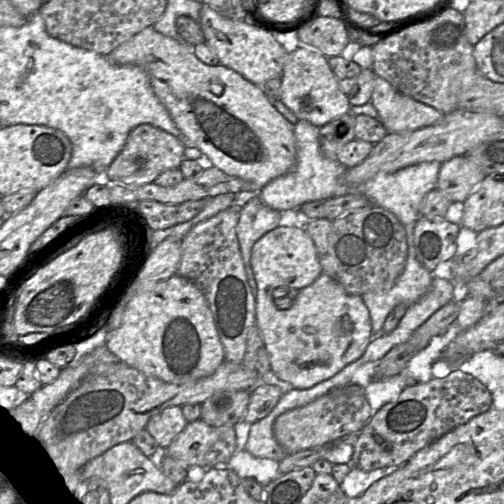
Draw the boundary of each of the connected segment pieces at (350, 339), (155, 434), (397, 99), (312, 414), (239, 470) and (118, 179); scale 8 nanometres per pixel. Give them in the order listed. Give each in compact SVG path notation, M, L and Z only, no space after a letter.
M324 273L312 284L297 291L289 309L278 309L271 293L257 286L256 326L262 334L275 381L286 388L308 389L333 377L364 354L371 341L372 325L369 310L360 295L347 292L339 282Z
M180 406L163 409L151 417L145 427L156 443L164 449L184 430L187 421Z
M378 76L374 80L370 102L388 133L413 131L431 126L444 117L440 111L400 93Z
M355 383L335 387L309 404L288 410L279 415L273 423L276 441L290 454L317 446L351 440L366 425L373 415L364 388Z
M236 450L222 466L235 472L241 479L254 478L263 487L280 476L278 461L255 457L247 450Z
M141 124L129 133L126 143L104 172L106 183L143 185L152 183L164 171L178 168L184 158L185 145L175 136L150 124Z

